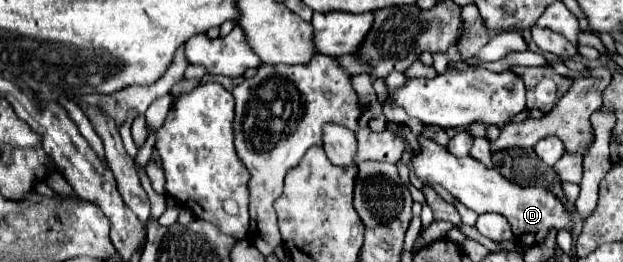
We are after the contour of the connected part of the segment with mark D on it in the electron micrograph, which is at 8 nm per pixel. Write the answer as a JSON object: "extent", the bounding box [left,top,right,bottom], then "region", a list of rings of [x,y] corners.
{"extent":[411,135,571,245],"region":[[[419,135],[419,151],[411,153],[411,169],[425,185],[441,185],[453,197],[457,197],[465,207],[473,209],[475,213],[499,213],[509,219],[515,239],[521,245],[541,245],[547,237],[551,227],[571,229],[571,215],[567,213],[565,205],[547,189],[543,187],[519,187],[505,177],[501,177],[495,169],[487,169],[481,161],[473,157],[455,157],[445,145]]]}

